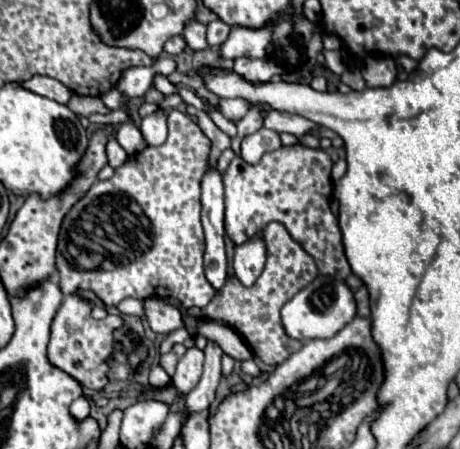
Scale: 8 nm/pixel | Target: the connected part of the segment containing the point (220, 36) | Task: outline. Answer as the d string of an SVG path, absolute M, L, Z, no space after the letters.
M212 20L206 30L206 40L210 46L220 46L228 38L228 32L230 32L228 24L224 24L220 20Z

